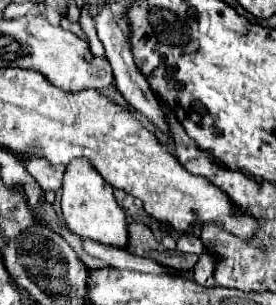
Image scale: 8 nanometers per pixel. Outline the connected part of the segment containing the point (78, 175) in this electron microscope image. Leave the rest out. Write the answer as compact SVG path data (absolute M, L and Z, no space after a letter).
M71 160L71 164L67 164L61 188L61 210L67 228L73 234L115 248L123 248L127 244L125 212L115 202L113 188L103 180L103 176L99 176L99 172L95 172L95 168L91 168L91 164L87 164L87 160Z

